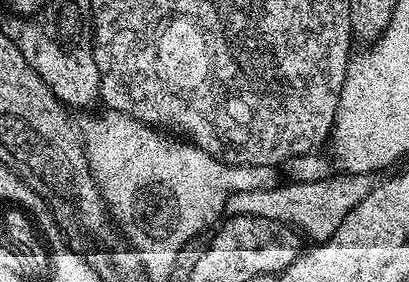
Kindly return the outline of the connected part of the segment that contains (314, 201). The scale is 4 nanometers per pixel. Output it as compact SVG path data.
M341 173L334 177L328 177L321 181L313 181L312 183L296 183L294 181L280 182L277 187L269 189L253 189L252 191L242 191L241 193L233 193L229 197L229 201L225 201L223 206L223 215L227 217L255 217L268 218L269 221L287 224L290 228L298 229L306 238L315 239L316 244L326 243L331 238L331 234L341 225L341 221L345 221L345 217L350 211L356 210L361 205L361 201L365 201L365 197L371 194L373 190L373 181L371 175L349 175Z

